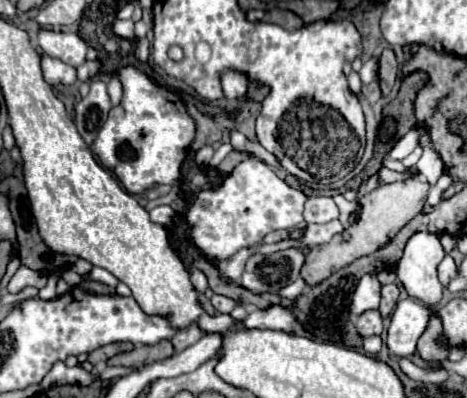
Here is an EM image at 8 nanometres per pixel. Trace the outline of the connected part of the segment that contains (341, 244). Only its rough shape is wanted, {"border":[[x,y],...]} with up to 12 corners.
{"border":[[408,178],[358,196],[354,226],[310,248],[302,278],[386,246],[424,208],[428,182]]}

